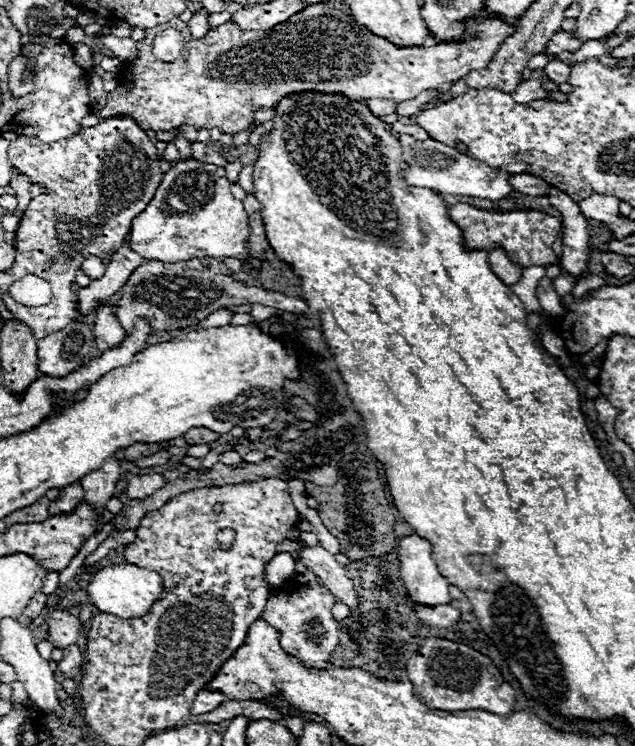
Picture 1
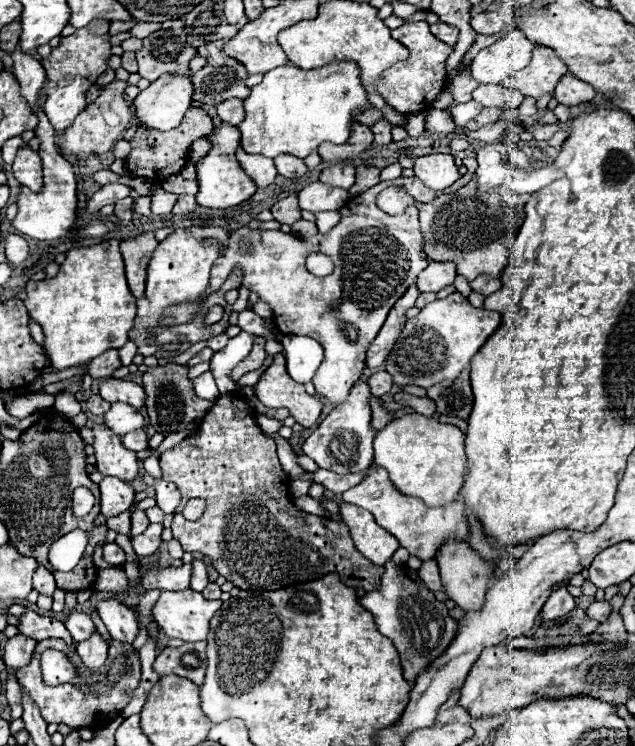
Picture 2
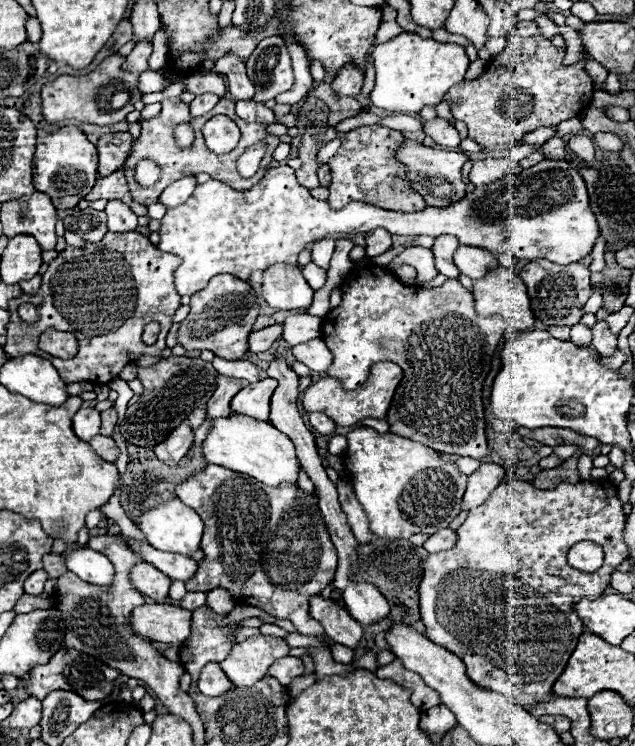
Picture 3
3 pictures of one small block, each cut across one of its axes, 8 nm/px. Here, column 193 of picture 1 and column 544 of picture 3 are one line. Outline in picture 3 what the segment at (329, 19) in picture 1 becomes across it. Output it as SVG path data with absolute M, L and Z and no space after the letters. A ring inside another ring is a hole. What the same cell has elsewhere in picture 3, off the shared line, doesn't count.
M518 21L512 32L508 34L506 50L494 56L484 74L476 80L464 80L460 84L456 84L456 88L452 88L452 92L448 92L444 96L444 100L448 102L448 106L452 108L452 116L456 120L462 120L468 126L468 138L472 138L474 142L478 142L484 148L490 146L512 146L518 144L518 140L522 136L526 136L528 132L542 128L542 126L556 126L562 120L570 120L576 118L580 110L584 110L594 94L594 86L590 76L584 70L584 62L588 58L588 54L584 54L584 60L580 60L574 66L564 66L564 48L556 48L552 46L552 42L544 36L538 34L538 26L536 22ZM526 34L534 34L538 40L538 50L532 58L522 58L520 48L522 48L522 38Z

